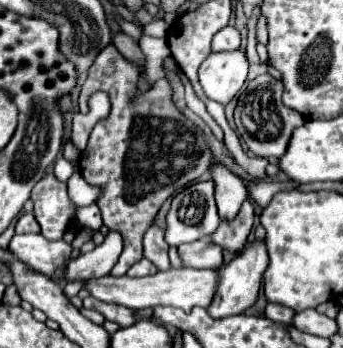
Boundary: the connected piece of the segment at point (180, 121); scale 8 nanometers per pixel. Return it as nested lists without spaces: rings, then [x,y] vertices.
[[[109,43],[107,49],[103,49],[95,63],[89,69],[87,81],[83,83],[81,95],[79,95],[79,111],[87,113],[89,111],[89,97],[95,91],[105,91],[111,99],[111,113],[107,119],[101,119],[87,143],[87,149],[81,153],[79,159],[79,167],[81,167],[81,175],[87,183],[97,185],[103,189],[103,195],[99,199],[99,209],[103,213],[103,225],[117,225],[117,231],[123,233],[123,253],[119,255],[119,261],[115,263],[115,267],[109,271],[109,275],[119,277],[125,275],[127,269],[143,259],[143,235],[149,229],[149,225],[153,223],[159,207],[163,205],[163,201],[173,195],[177,189],[187,187],[189,183],[193,183],[195,179],[199,179],[205,171],[209,171],[211,165],[211,149],[203,139],[203,133],[199,131],[199,127],[195,127],[171,101],[173,94],[172,87],[166,78],[157,81],[151,91],[139,91],[137,87],[139,81],[139,71],[135,65],[131,65],[131,61],[123,59],[121,53],[117,53],[115,45]]]

